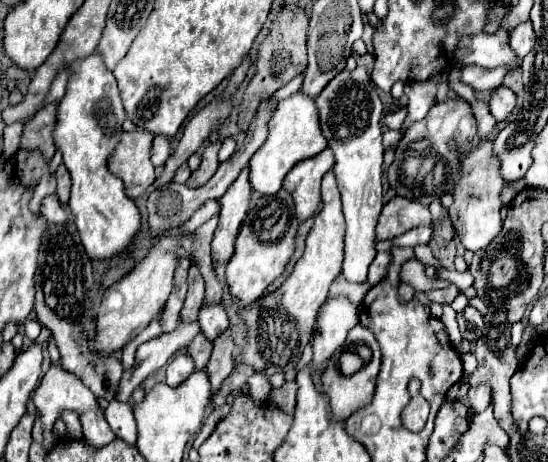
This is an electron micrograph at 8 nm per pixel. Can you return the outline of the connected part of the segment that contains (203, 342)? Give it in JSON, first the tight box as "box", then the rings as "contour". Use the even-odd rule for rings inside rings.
{"box":[188,332,212,368],"contour":[[[200,332],[192,340],[192,344],[188,346],[188,354],[194,358],[196,368],[204,368],[208,364],[208,360],[210,360],[210,354],[212,354],[212,342]]]}

